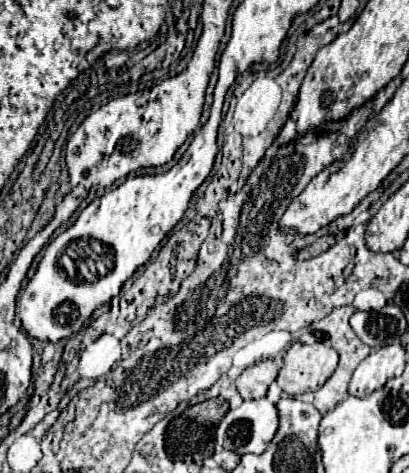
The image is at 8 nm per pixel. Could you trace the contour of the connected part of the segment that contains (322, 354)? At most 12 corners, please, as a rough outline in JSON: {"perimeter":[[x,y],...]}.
{"perimeter":[[293,342],[277,384],[291,396],[317,390],[335,372],[323,342]]}

